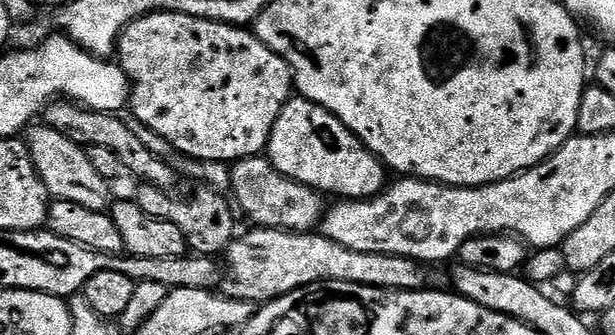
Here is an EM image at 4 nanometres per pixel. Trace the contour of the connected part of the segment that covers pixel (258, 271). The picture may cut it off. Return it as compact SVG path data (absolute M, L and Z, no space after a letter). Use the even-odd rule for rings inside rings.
M264 227L242 235L232 239L225 252L226 294L252 305L270 303L298 287L312 287L325 281L345 281L393 291L417 291L424 286L424 268L416 260L400 255L357 253L345 249L345 245L337 245L337 241L326 239L322 233L274 231L271 227Z

